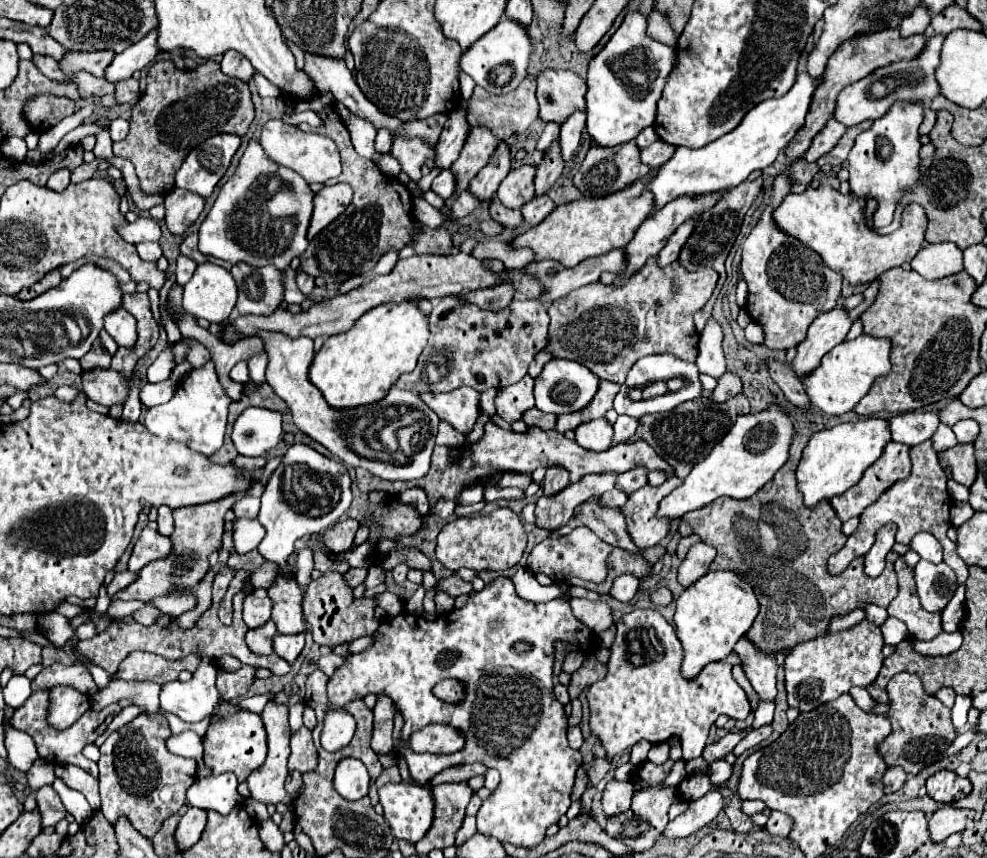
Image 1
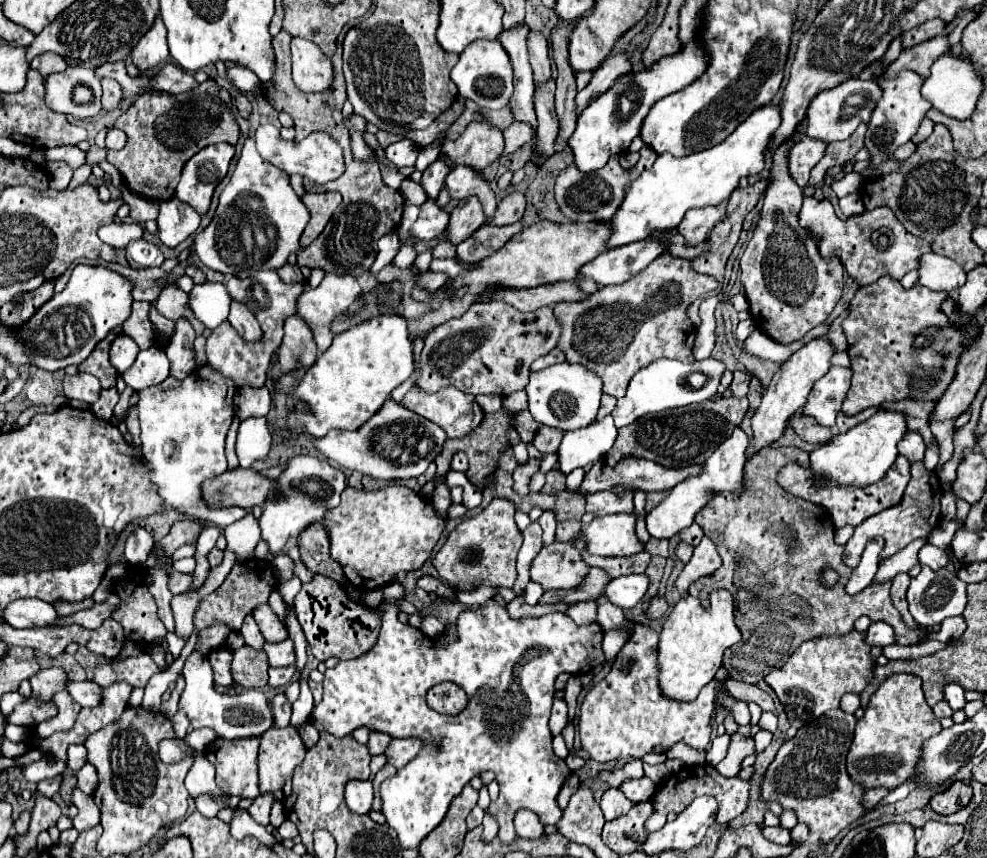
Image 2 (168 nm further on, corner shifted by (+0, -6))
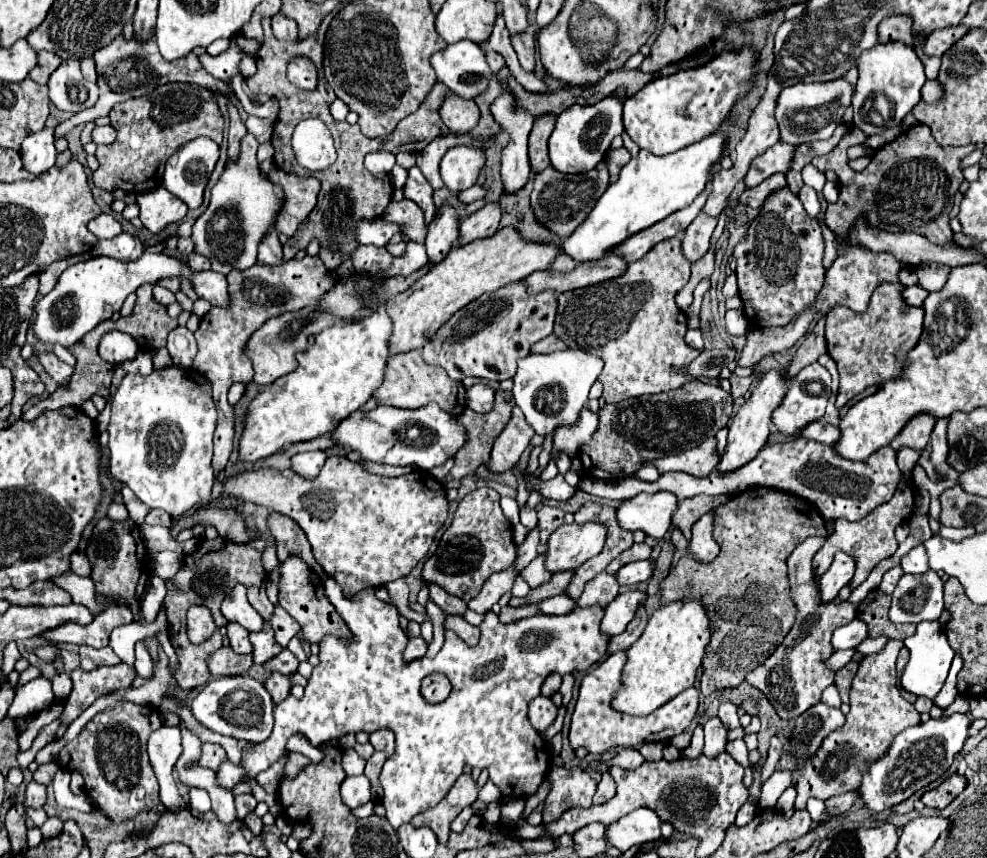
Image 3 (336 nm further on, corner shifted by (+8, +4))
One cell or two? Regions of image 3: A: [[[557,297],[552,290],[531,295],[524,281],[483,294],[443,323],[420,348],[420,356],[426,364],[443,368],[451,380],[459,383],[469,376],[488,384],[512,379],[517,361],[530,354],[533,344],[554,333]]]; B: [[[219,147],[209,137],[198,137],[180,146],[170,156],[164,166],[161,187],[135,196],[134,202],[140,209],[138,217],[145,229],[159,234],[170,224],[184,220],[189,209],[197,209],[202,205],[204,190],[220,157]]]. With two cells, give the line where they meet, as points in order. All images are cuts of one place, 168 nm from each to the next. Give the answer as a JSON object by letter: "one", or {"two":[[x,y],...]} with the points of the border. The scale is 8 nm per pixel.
{"A":"one","B":{"two":[[162,185],[179,197],[190,208]]}}

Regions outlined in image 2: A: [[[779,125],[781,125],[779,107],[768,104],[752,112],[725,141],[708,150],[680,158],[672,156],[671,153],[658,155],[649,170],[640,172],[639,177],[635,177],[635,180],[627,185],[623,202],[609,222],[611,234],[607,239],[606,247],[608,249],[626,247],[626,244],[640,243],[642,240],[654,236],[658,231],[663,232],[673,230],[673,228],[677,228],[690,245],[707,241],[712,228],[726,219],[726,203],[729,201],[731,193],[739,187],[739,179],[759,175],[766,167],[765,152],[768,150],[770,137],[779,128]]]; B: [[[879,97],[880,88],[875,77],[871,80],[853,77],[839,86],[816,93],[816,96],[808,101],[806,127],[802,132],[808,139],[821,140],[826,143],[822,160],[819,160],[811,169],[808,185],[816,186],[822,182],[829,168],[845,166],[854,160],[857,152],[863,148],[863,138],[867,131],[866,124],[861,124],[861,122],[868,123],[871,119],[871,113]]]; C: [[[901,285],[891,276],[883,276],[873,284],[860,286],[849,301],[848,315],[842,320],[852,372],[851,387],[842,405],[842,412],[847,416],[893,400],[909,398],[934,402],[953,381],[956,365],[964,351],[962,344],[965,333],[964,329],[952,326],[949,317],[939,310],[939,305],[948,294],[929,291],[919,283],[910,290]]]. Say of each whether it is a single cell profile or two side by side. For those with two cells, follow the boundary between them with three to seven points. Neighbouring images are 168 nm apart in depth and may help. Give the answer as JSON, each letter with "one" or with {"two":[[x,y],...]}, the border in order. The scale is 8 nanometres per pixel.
{"A":{"two":[[725,203],[703,205],[689,209],[677,227]]},"B":{"two":[[860,123],[849,137],[826,144]]},"C":"one"}

